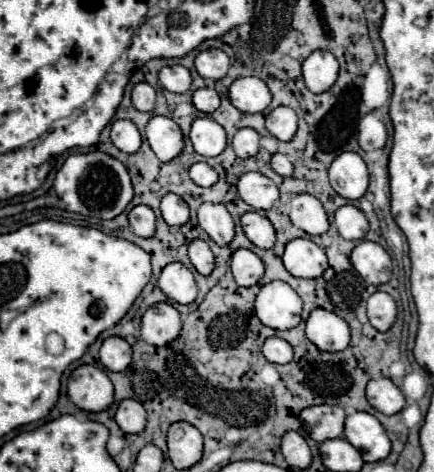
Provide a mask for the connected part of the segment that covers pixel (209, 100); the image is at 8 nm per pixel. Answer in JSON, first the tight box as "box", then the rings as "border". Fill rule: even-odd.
{"box":[193,87,219,115],"border":[[[201,87],[201,89],[197,89],[193,93],[193,105],[201,113],[209,115],[209,113],[213,113],[219,107],[219,95],[217,95],[217,91],[213,87]]]}

